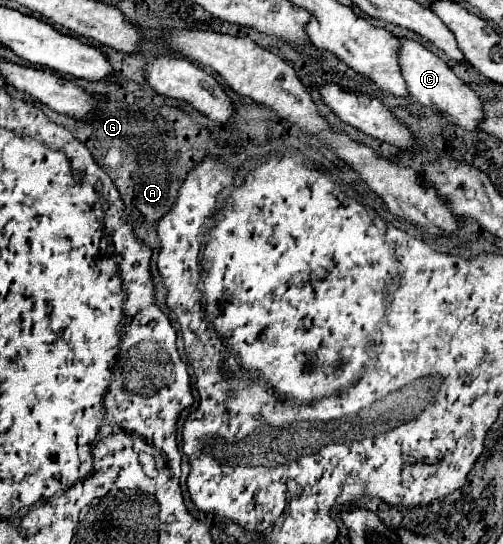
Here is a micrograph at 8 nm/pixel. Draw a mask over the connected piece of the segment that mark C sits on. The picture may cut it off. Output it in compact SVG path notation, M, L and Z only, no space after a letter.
M398 38L398 62L404 76L404 82L408 86L408 94L416 96L416 100L424 106L430 106L432 110L442 112L446 118L452 118L454 124L462 126L464 130L478 130L478 122L482 120L482 100L476 96L474 90L470 90L452 70L450 66L440 60L436 54L426 50L420 42L412 38Z

